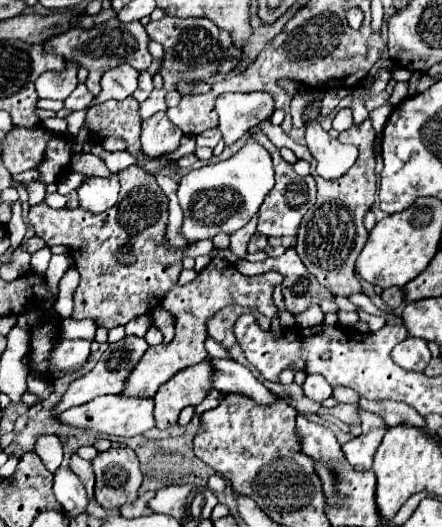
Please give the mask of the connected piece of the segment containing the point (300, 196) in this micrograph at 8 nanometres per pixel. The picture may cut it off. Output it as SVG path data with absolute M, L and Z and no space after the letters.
M260 131L258 133L252 133L248 135L248 139L260 143L274 159L274 169L276 169L276 185L274 189L266 195L260 211L258 211L258 233L262 235L268 235L268 237L282 237L282 235L290 235L294 237L300 229L300 221L304 217L304 213L314 205L314 199L316 199L316 183L314 183L314 177L312 175L298 175L294 171L294 165L284 161L280 157L280 151L276 149L274 143L270 143L270 139L266 135L262 135Z

